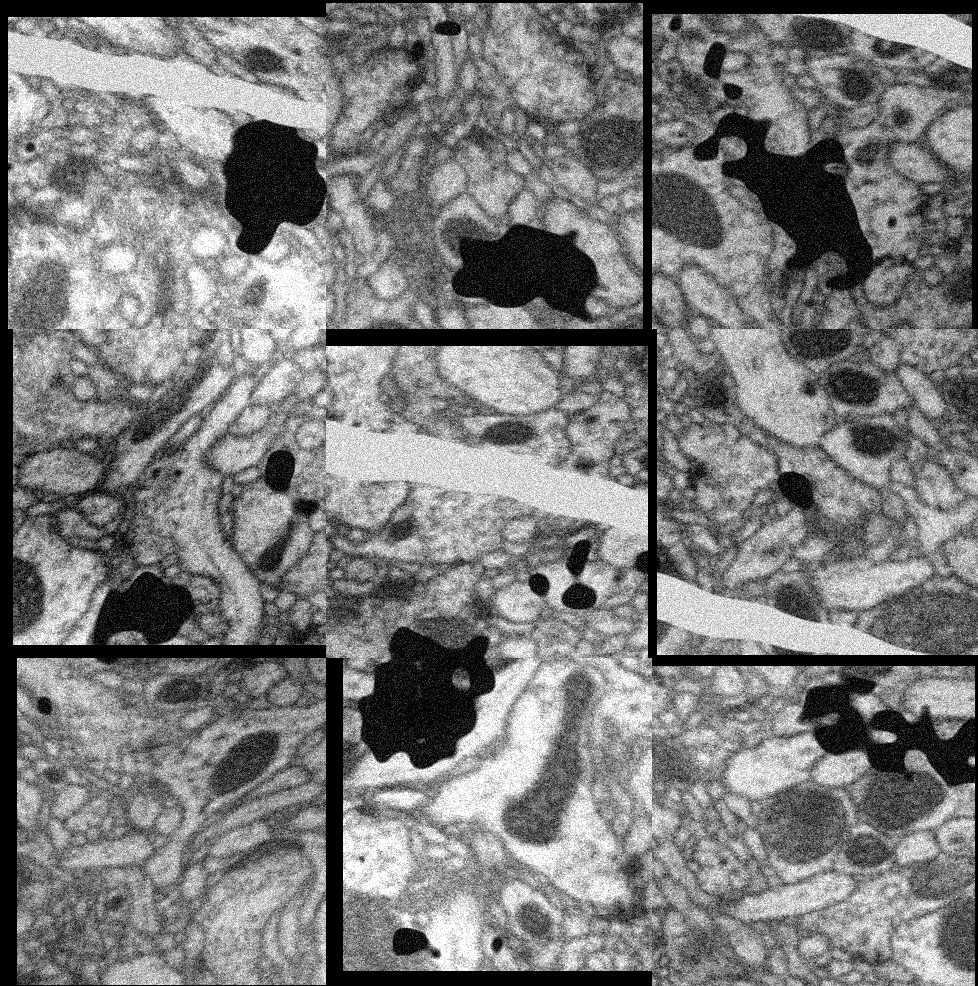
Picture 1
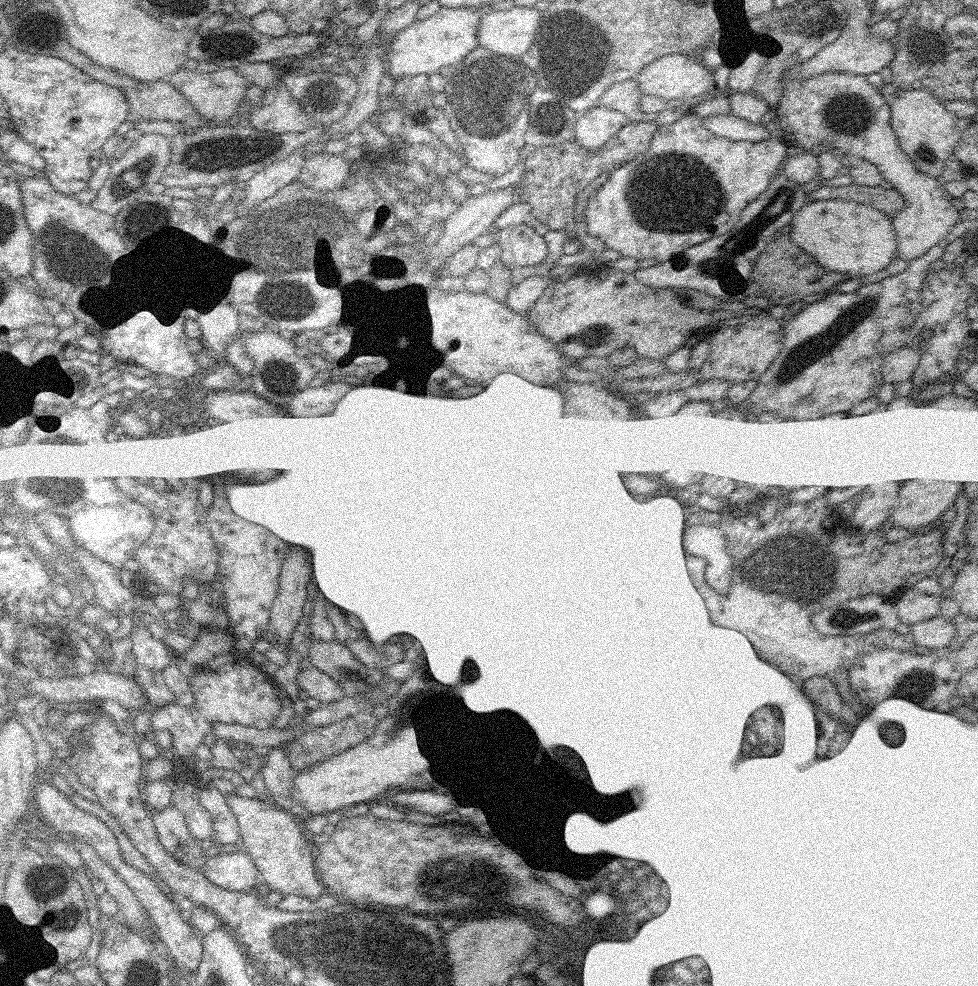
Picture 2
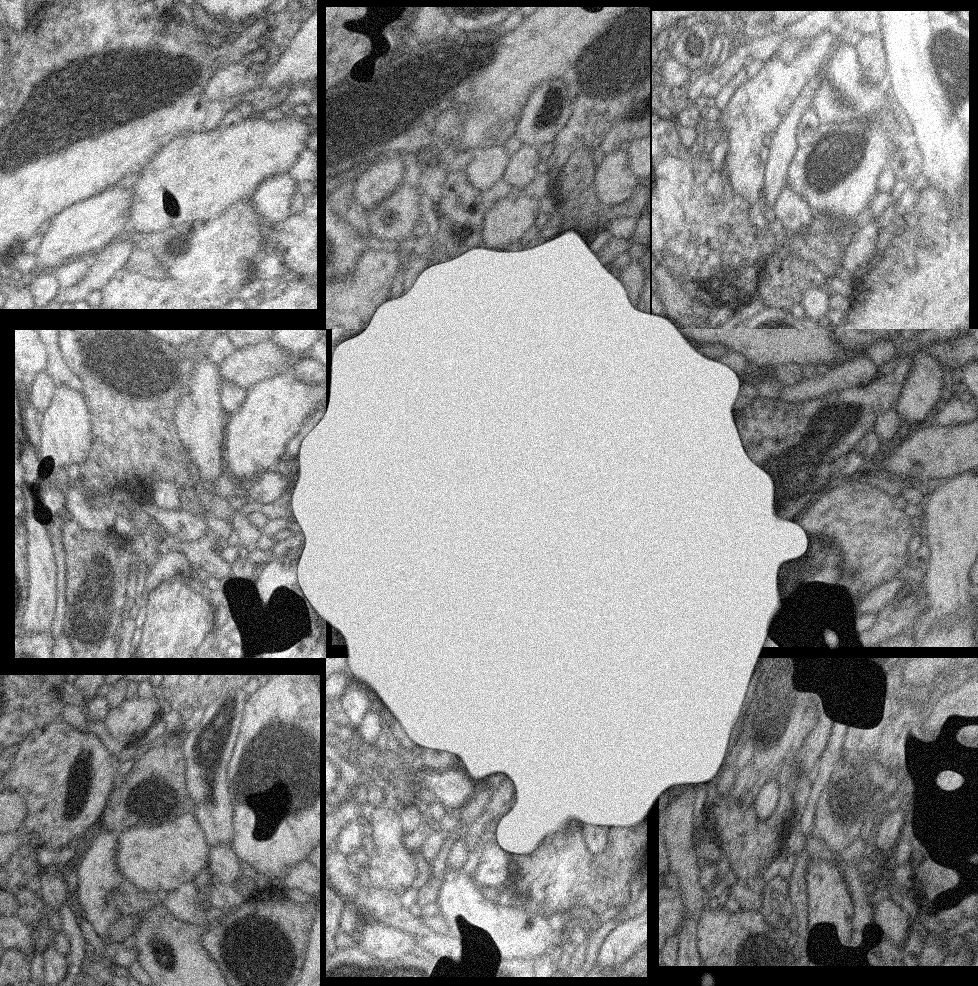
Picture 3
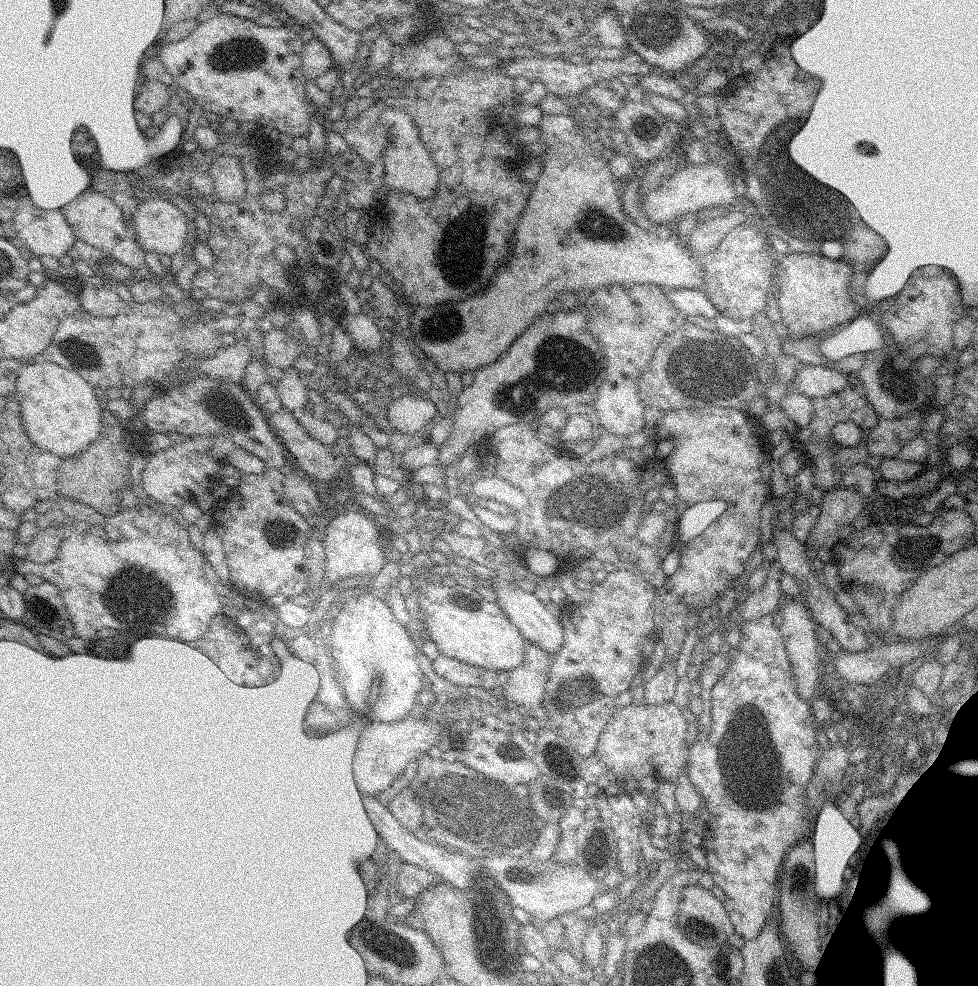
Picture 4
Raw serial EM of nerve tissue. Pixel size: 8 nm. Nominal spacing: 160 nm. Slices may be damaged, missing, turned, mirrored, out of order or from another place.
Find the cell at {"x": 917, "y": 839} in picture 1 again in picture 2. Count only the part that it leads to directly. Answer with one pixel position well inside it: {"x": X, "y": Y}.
{"x": 596, "y": 129}

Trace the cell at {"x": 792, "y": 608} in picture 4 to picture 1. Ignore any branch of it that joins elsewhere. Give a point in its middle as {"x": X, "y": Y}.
{"x": 702, "y": 295}

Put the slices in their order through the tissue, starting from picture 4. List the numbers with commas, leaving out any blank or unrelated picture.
4, 1, 2, 3

